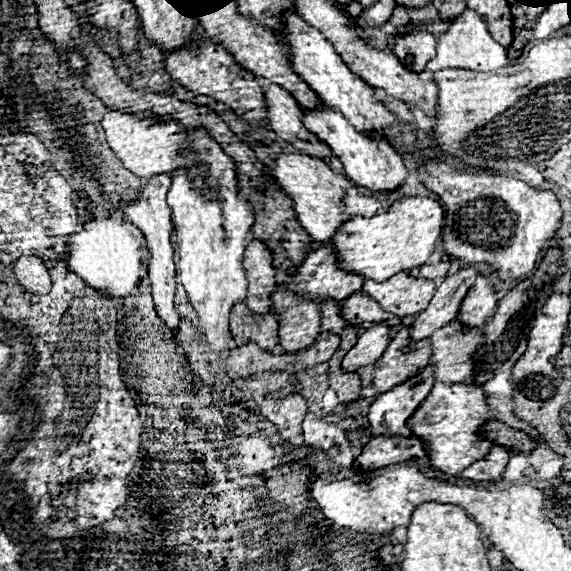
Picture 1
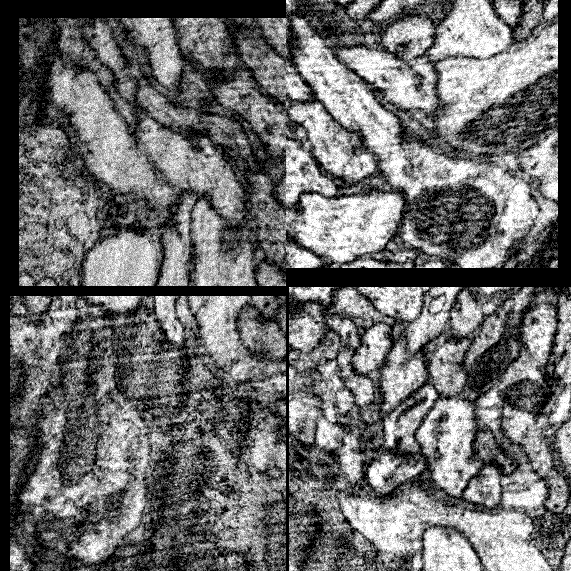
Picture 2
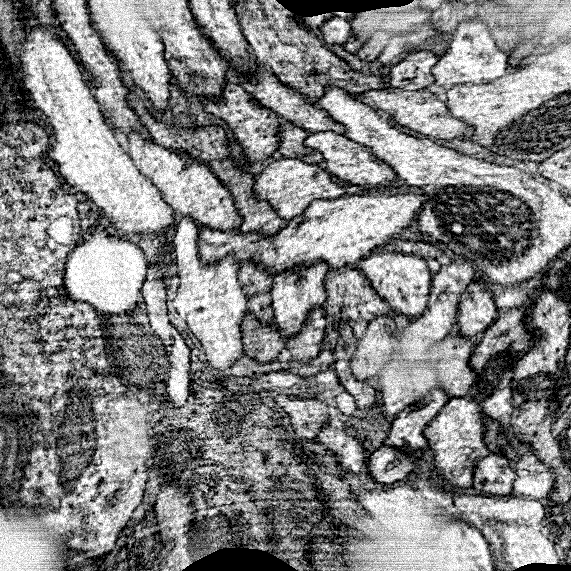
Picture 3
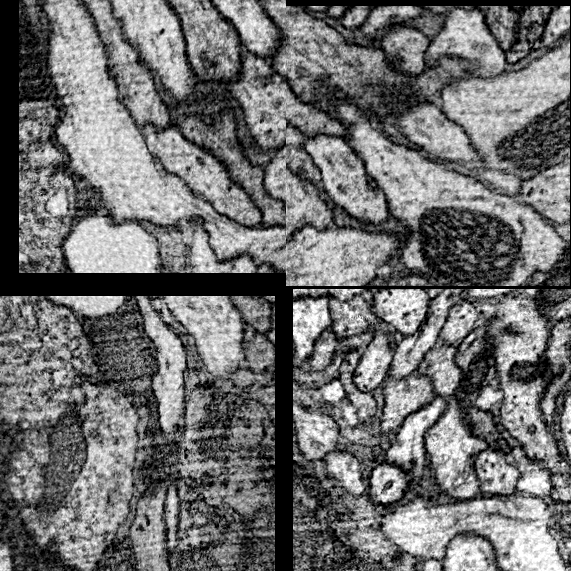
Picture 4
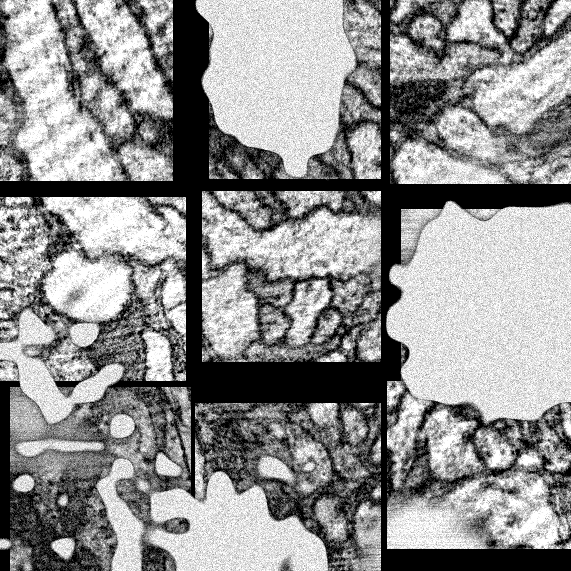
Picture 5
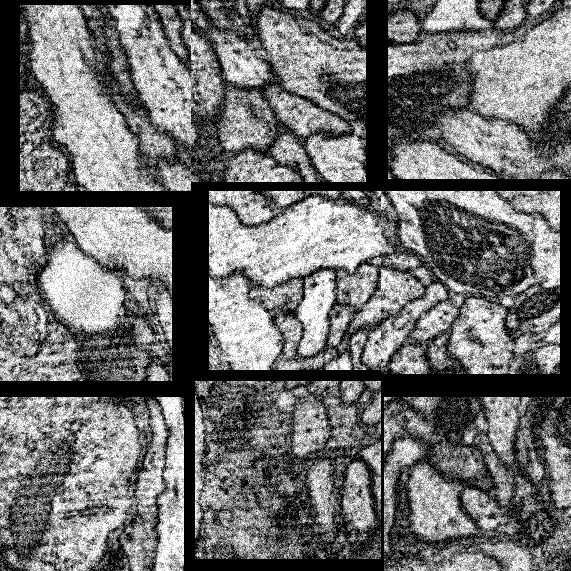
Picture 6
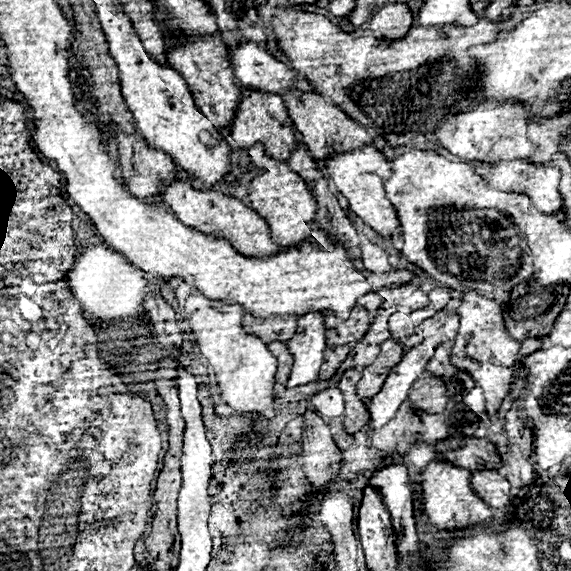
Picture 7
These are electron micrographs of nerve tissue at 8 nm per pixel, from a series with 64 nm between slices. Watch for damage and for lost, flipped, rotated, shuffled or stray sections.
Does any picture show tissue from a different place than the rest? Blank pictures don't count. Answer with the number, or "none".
none

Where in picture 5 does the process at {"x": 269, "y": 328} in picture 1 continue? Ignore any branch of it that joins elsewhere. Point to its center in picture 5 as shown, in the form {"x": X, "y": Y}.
{"x": 275, "y": 323}

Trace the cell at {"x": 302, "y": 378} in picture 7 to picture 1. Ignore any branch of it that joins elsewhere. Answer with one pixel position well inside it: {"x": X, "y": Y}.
{"x": 316, "y": 280}

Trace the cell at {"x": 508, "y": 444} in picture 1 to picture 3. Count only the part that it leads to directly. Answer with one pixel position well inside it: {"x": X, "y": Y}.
{"x": 497, "y": 444}

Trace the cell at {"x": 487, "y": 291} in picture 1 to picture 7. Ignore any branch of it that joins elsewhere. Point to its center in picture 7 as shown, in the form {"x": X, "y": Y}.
{"x": 443, "y": 328}

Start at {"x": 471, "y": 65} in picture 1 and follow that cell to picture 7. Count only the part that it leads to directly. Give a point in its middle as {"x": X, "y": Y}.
{"x": 445, "y": 8}

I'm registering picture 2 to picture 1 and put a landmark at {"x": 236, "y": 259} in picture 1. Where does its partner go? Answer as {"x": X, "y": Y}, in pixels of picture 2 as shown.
{"x": 250, "y": 271}

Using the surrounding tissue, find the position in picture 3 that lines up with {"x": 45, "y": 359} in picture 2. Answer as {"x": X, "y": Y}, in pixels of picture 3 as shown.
{"x": 38, "y": 345}

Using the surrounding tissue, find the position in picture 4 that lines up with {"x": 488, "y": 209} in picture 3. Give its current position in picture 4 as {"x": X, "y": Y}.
{"x": 472, "y": 234}

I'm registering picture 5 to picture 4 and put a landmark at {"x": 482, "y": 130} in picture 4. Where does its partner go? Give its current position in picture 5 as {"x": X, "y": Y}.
{"x": 495, "y": 120}

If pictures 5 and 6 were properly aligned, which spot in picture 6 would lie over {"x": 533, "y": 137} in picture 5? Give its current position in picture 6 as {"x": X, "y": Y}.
{"x": 537, "y": 140}

